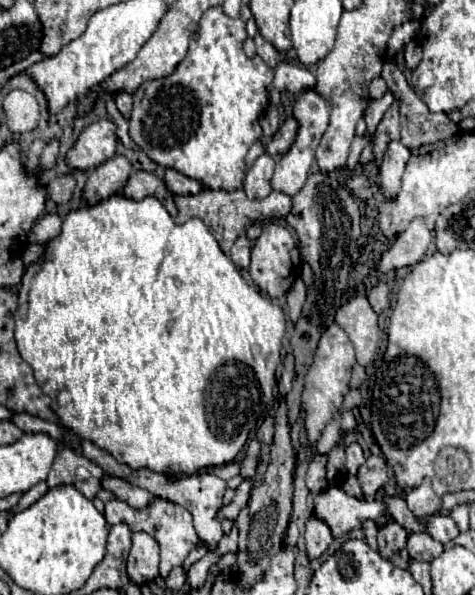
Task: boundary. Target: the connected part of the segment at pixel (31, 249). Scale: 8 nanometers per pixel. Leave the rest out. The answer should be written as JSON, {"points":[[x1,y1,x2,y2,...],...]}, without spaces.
{"points":[[28,244,26,250,22,252,22,260,24,260,24,264,28,266,28,264,32,264,32,262,38,262,42,254,44,254,44,244]]}

